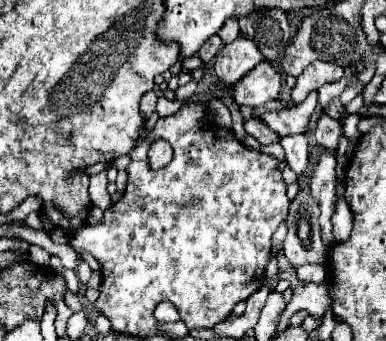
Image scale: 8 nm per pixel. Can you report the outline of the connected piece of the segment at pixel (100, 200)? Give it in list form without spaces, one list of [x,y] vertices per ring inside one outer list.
[[[102,170],[100,174],[96,174],[96,178],[90,178],[90,200],[94,206],[98,206],[100,210],[106,210],[110,206],[110,194],[106,190],[108,186],[108,178],[106,178],[106,170]]]

